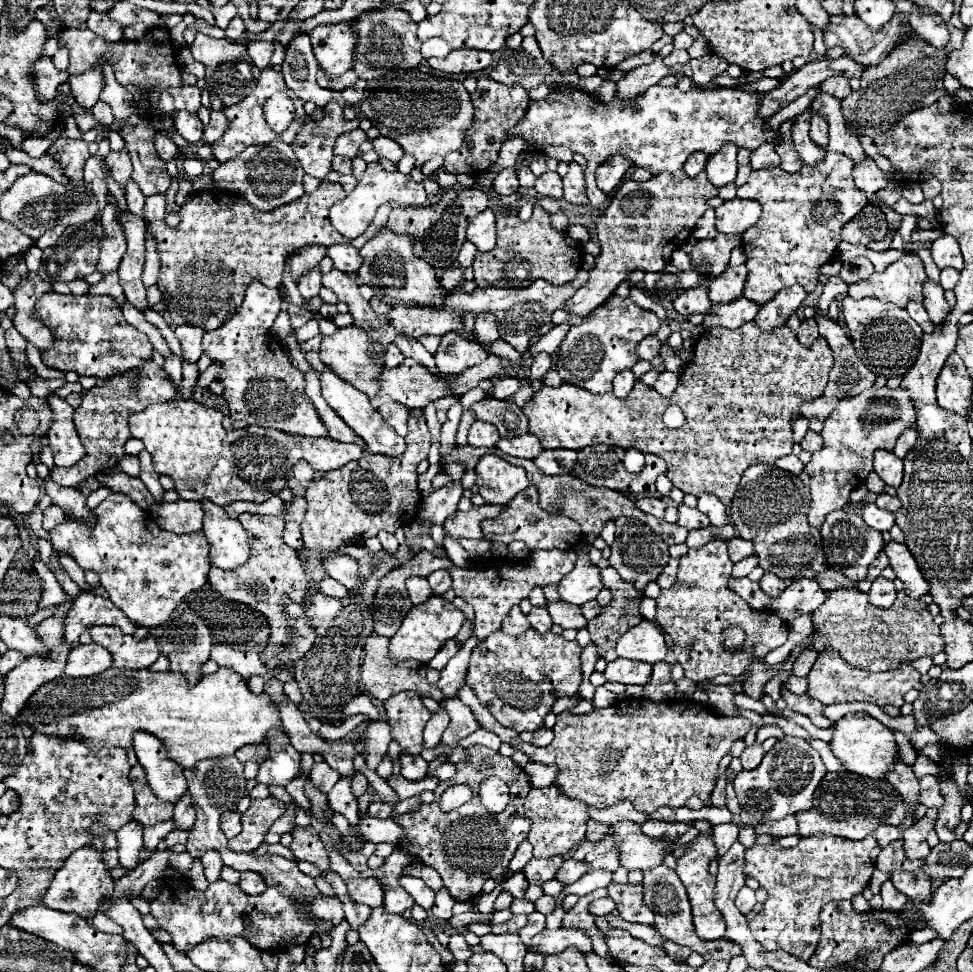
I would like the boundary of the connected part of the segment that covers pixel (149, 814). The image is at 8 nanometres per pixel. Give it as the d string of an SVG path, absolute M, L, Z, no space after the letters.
M134 765L132 767L130 781L132 781L134 793L136 793L134 821L138 821L144 827L148 827L148 825L156 825L156 823L162 823L162 821L172 819L174 805L164 803L164 801L152 797L152 789L148 789L148 781L146 781L146 775L144 775L142 765Z

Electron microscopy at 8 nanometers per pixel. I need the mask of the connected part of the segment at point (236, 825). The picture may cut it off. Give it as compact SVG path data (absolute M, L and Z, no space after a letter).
M226 811L226 813L222 815L222 819L220 819L220 829L224 831L224 835L226 835L228 839L236 837L236 835L240 833L240 829L242 829L242 825L240 825L240 815L238 815L236 811Z

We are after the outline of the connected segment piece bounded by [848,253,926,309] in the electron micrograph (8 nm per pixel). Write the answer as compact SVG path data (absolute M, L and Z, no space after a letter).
M906 253L902 259L888 265L886 271L872 273L868 279L851 284L848 295L855 300L876 297L880 301L888 301L904 309L908 301L922 303L924 283L926 283L926 273L922 259L914 253Z

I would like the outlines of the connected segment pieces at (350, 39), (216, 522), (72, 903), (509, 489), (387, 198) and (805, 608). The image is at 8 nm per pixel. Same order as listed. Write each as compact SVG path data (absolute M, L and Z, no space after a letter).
M348 23L318 25L310 31L310 39L316 61L326 73L342 75L352 69L352 55L358 33Z
M204 499L204 535L210 543L210 563L220 569L236 569L250 557L248 535L238 519L230 519L224 507Z
M88 847L88 849L78 849L68 857L64 867L52 879L42 903L50 909L56 909L56 911L74 913L82 919L92 919L100 911L100 903L104 899L112 897L113 892L114 883L110 879L110 871L106 869L106 865L102 861L100 851Z
M492 453L480 457L476 465L476 475L480 495L490 505L510 503L520 491L524 491L530 485L522 467L516 467L502 459L500 455Z
M370 163L366 167L362 179L356 183L354 191L330 207L330 221L338 233L342 233L348 239L356 239L372 223L374 213L380 205L394 203L394 205L402 205L402 207L408 207L408 205L420 207L420 205L426 205L426 201L428 201L428 195L426 195L426 189L422 183L416 183L410 175L404 175L400 171L390 173L380 163Z
M800 577L780 597L772 599L772 611L784 621L792 621L798 615L810 615L824 603L826 591L822 591L814 579Z

